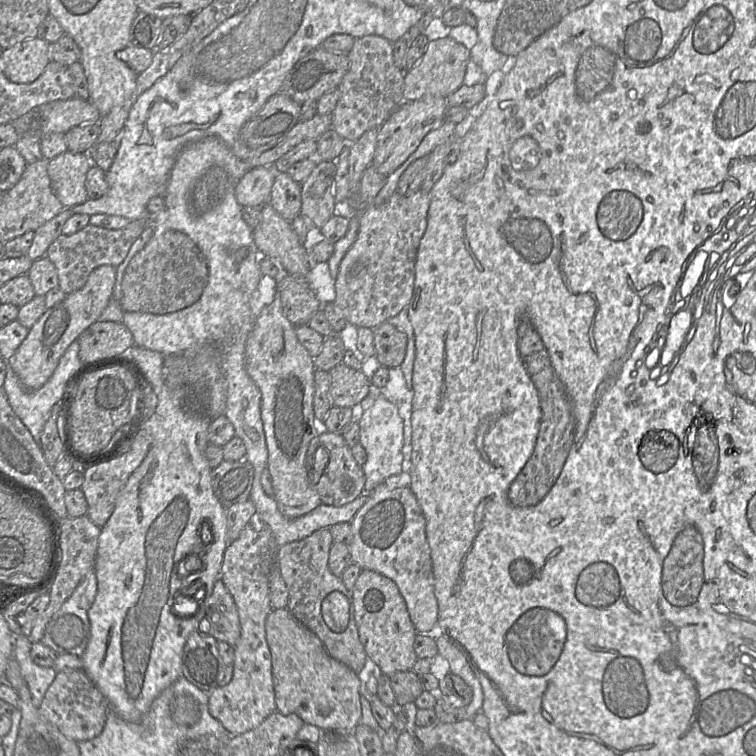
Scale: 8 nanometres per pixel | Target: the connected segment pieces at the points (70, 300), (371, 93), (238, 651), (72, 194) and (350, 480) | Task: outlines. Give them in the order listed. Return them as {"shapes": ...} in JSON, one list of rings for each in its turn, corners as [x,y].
{"shapes":[[[[99,266],[89,275],[85,285],[47,309],[29,329],[16,352],[6,360],[26,390],[37,390],[52,376],[67,347],[91,324],[98,321],[113,296],[116,268]]],[[[381,36],[355,38],[347,53],[349,68],[337,87],[340,96],[331,113],[331,129],[348,143],[358,140],[366,131],[380,128],[404,102],[404,73],[394,64],[392,43]]],[[[253,520],[225,551],[220,577],[236,604],[241,626],[240,639],[234,647],[233,677],[229,684],[209,693],[209,712],[232,736],[259,726],[276,711],[272,678],[272,657],[266,639],[265,624],[273,610],[269,578],[277,564],[279,546],[270,528]]],[[[65,151],[48,163],[52,189],[65,208],[72,208],[87,199],[86,175],[92,166],[87,153]]],[[[321,431],[318,436],[311,440],[306,454],[308,478],[312,477],[314,472],[314,452],[321,446],[324,446],[328,450],[329,461],[326,468],[322,471],[318,483],[313,488],[318,493],[322,504],[341,507],[353,502],[364,492],[365,476],[362,468],[357,464],[351,454],[351,447],[348,446],[340,433]]]]}

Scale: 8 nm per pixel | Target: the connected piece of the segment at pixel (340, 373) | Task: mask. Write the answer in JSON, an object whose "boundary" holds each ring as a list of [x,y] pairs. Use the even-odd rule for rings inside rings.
{"boundary":[[[345,364],[337,365],[329,373],[329,395],[333,406],[353,408],[374,388],[361,370],[355,370]]]}

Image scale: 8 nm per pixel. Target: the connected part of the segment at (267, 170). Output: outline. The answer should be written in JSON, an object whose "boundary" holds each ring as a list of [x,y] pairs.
{"boundary":[[[275,165],[250,169],[234,187],[237,202],[242,207],[262,207],[268,204],[277,173]]]}

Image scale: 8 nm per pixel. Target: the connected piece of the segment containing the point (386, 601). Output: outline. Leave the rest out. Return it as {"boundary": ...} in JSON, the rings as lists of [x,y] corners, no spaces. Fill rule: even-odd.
{"boundary":[[[362,570],[355,582],[352,596],[359,639],[368,659],[376,664],[385,676],[412,670],[418,658],[414,650],[414,640],[417,635],[417,630],[410,619],[406,602],[397,585],[391,579],[380,573],[371,570]]]}

